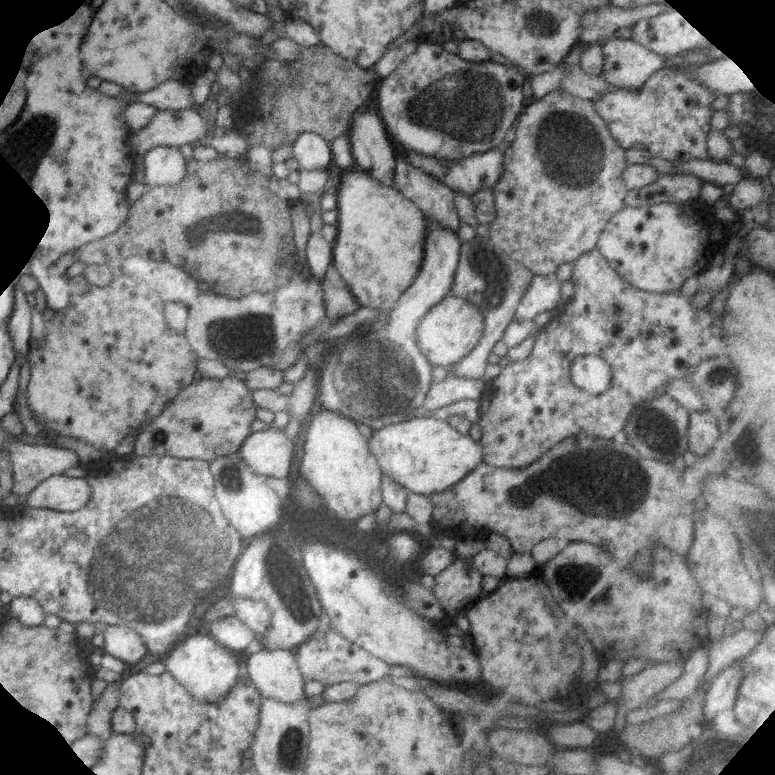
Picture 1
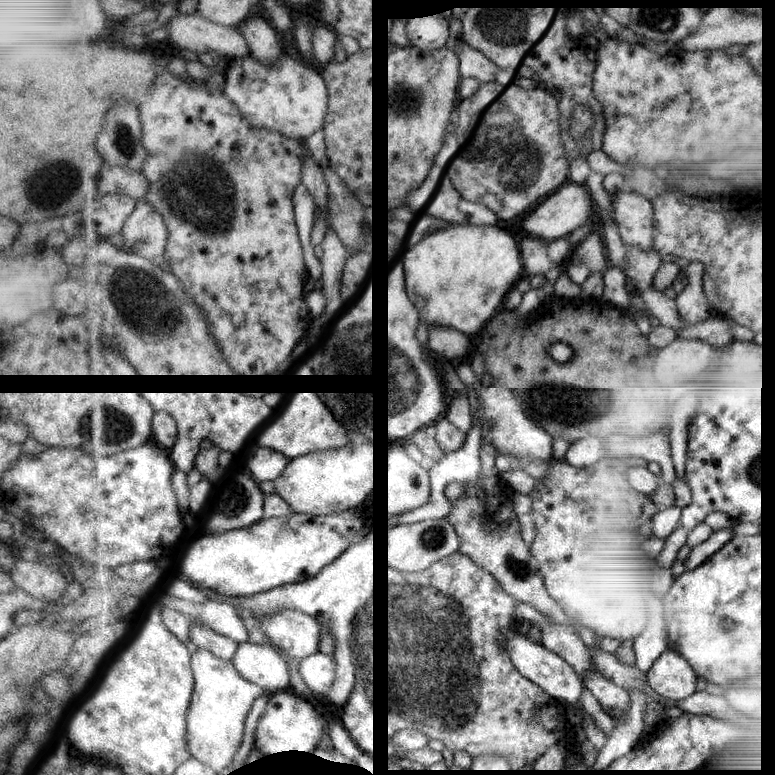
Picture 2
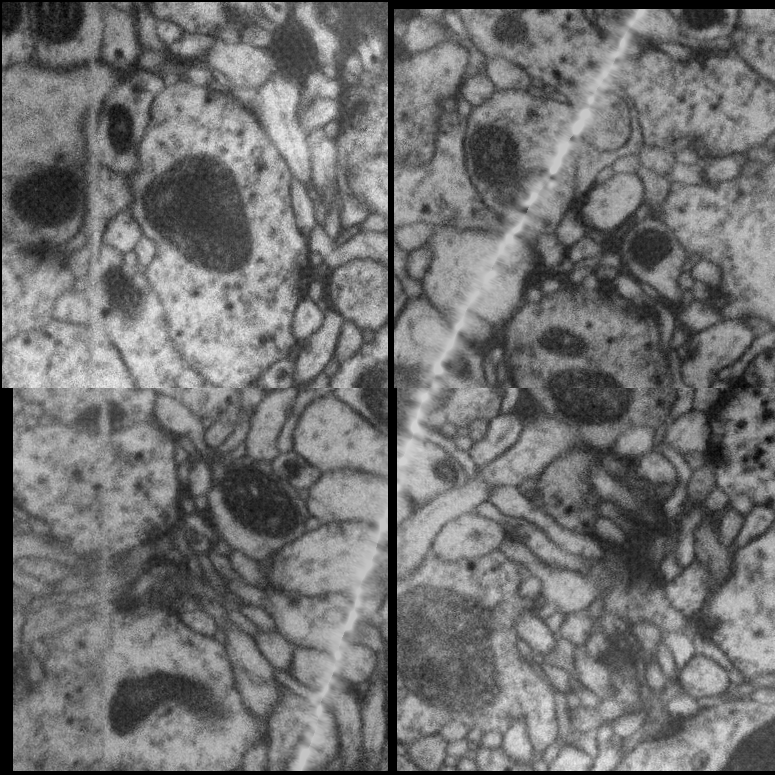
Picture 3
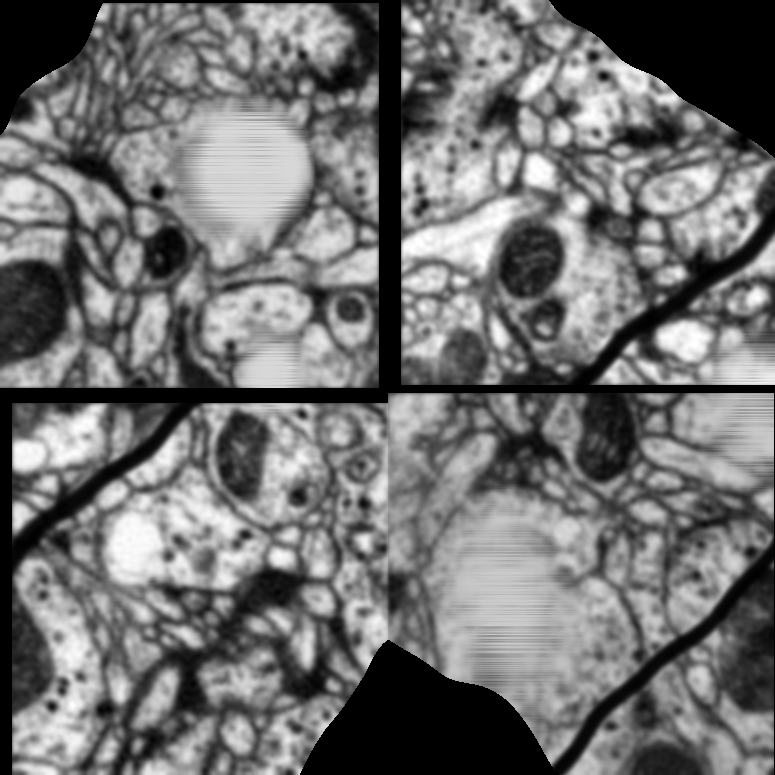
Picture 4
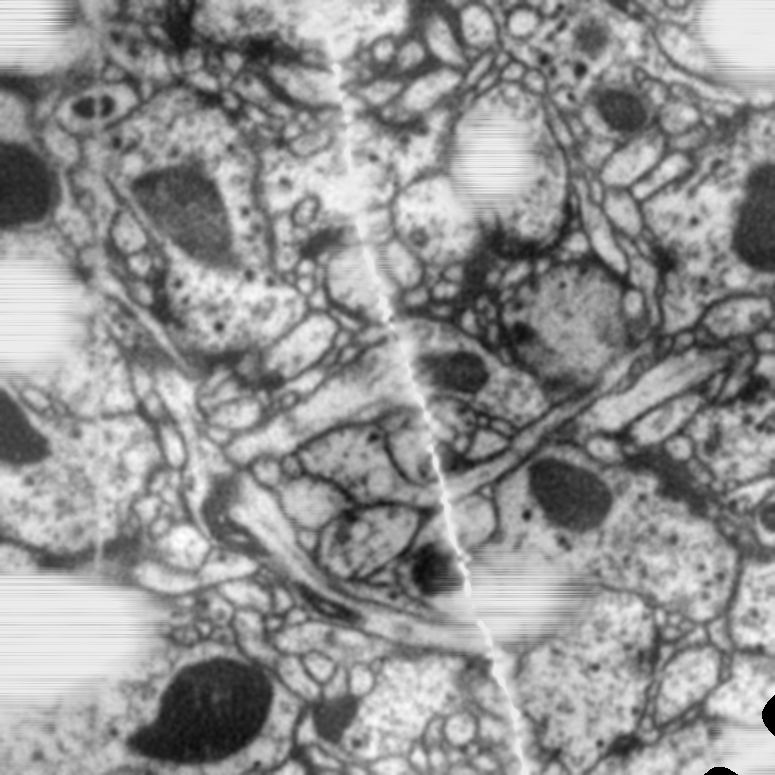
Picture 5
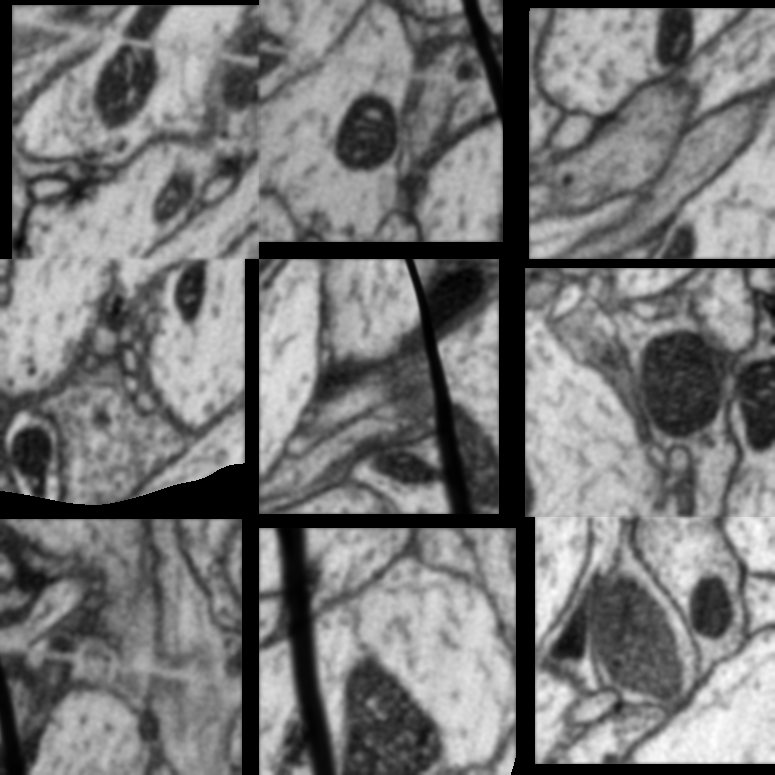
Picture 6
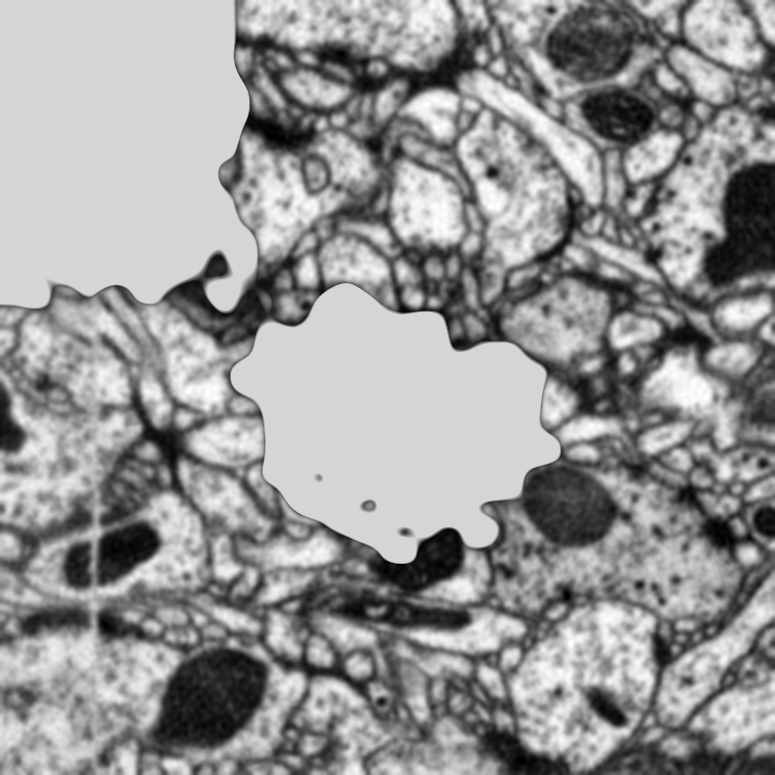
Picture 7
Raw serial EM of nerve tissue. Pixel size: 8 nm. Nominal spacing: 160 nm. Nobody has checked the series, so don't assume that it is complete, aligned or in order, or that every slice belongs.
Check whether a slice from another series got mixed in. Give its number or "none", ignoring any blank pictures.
6

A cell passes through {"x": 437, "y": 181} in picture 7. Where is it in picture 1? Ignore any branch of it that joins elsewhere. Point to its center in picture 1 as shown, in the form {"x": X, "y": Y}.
{"x": 378, "y": 251}

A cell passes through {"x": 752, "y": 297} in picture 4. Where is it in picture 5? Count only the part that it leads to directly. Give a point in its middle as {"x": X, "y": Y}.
{"x": 678, "y": 164}

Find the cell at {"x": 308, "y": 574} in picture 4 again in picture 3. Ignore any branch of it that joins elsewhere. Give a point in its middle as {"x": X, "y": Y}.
{"x": 506, "y": 76}

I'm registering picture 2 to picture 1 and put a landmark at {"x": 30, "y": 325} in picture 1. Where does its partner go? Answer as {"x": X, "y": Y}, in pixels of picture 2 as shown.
{"x": 680, "y": 566}

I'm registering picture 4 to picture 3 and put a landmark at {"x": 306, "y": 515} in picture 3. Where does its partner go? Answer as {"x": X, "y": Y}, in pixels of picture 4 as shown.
{"x": 230, "y": 377}

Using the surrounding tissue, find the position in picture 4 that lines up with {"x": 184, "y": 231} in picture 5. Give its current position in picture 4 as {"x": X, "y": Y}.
{"x": 739, "y": 642}

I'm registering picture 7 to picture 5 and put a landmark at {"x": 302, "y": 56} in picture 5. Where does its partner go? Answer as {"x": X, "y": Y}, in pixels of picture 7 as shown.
{"x": 299, "y": 47}

